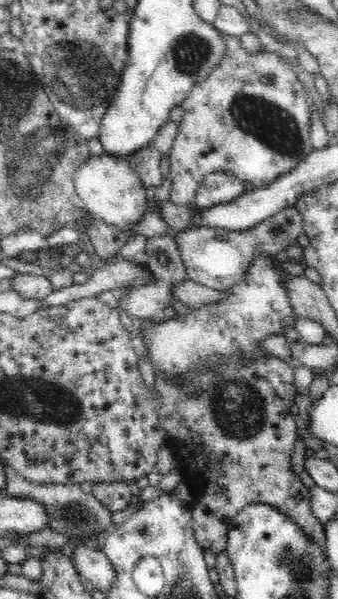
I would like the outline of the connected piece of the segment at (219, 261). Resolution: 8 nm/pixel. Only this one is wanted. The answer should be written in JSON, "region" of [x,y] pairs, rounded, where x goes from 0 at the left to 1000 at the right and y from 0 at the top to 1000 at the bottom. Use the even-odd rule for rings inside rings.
{"region":[[[849,344],[825,357],[796,361],[778,372],[731,384],[689,386],[654,381],[571,381],[524,387],[524,406],[553,464],[636,484],[675,484],[725,462],[751,432],[769,426],[817,427],[828,419],[879,406],[896,389],[893,359],[876,344]]]}

